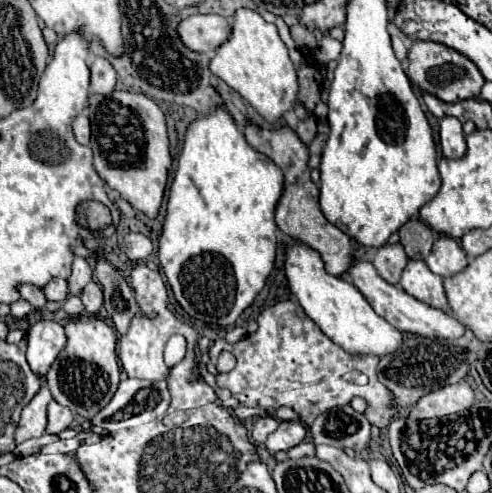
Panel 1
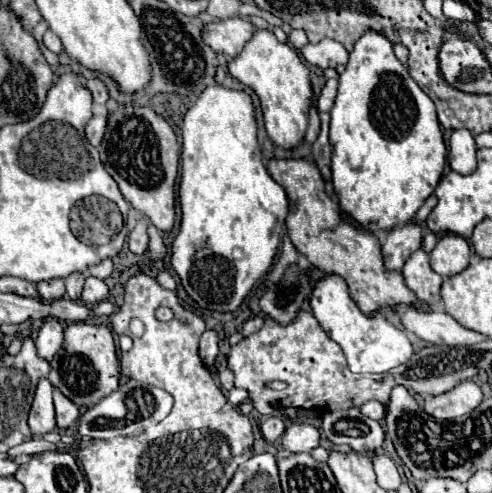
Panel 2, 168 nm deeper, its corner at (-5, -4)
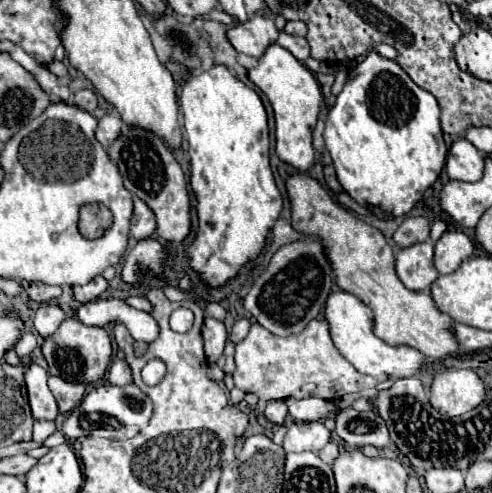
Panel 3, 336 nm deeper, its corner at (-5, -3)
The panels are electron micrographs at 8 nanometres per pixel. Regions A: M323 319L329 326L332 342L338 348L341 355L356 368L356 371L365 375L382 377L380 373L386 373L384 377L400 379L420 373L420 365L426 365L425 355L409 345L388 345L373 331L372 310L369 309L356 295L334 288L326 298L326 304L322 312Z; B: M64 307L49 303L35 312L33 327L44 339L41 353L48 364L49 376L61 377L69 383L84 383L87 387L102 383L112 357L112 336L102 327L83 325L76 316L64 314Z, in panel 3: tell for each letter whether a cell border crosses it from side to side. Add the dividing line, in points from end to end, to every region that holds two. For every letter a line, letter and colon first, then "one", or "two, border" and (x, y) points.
A: one
B: two, border (69, 316), (51, 335), (44, 339)

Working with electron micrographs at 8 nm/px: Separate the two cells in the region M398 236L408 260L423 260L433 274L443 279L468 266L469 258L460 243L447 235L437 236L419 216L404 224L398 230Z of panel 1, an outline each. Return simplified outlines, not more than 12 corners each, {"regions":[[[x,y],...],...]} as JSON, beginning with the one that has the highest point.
{"regions":[[[419,216],[398,230],[408,260],[427,259],[437,234]],[[439,235],[424,262],[445,279],[465,270],[458,241]]]}

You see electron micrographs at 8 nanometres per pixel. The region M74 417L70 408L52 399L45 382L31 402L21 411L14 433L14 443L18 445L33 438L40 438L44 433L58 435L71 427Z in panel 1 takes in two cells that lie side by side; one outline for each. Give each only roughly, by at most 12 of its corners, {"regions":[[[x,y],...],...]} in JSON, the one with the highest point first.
{"regions":[[[45,382],[20,414],[15,445],[40,438],[52,394]],[[55,399],[47,407],[45,433],[58,435],[70,428],[75,415]]]}

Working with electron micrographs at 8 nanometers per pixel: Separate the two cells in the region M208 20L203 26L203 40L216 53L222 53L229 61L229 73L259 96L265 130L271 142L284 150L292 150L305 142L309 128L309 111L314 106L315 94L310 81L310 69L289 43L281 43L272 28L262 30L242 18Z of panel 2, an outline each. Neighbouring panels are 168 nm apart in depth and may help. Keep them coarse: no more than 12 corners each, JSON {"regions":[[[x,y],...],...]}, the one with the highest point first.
{"regions":[[[242,17],[208,20],[204,42],[236,58],[259,28]],[[257,28],[229,73],[259,96],[271,142],[305,142],[310,69]]]}

